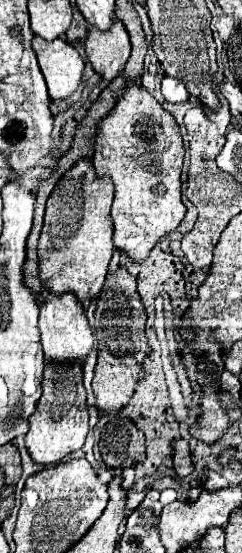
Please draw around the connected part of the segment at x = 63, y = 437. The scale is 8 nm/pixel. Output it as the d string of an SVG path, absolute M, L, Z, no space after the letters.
M66 363L66 367L44 365L42 397L30 417L30 431L26 433L26 447L36 463L58 463L72 451L84 445L88 433L88 405L86 389L82 383L82 363Z

